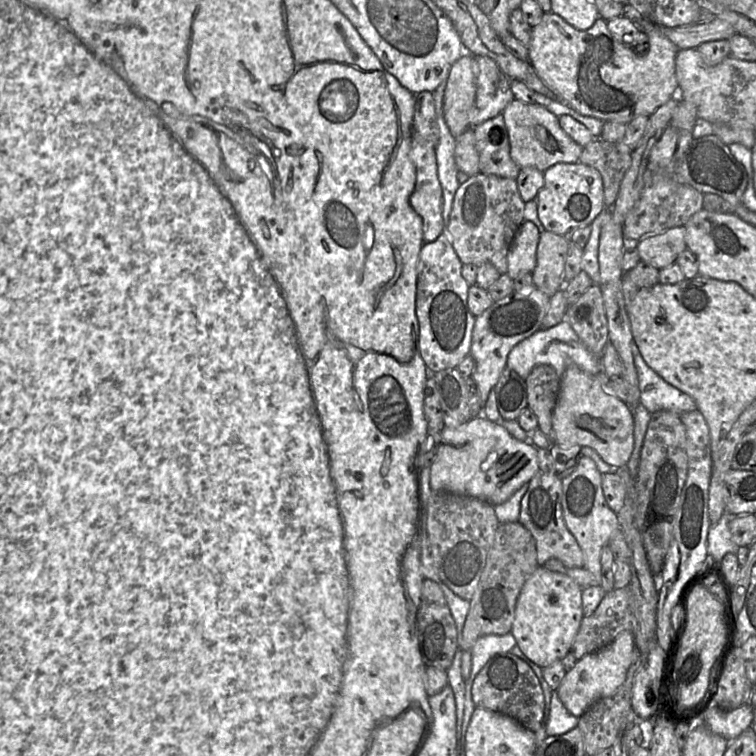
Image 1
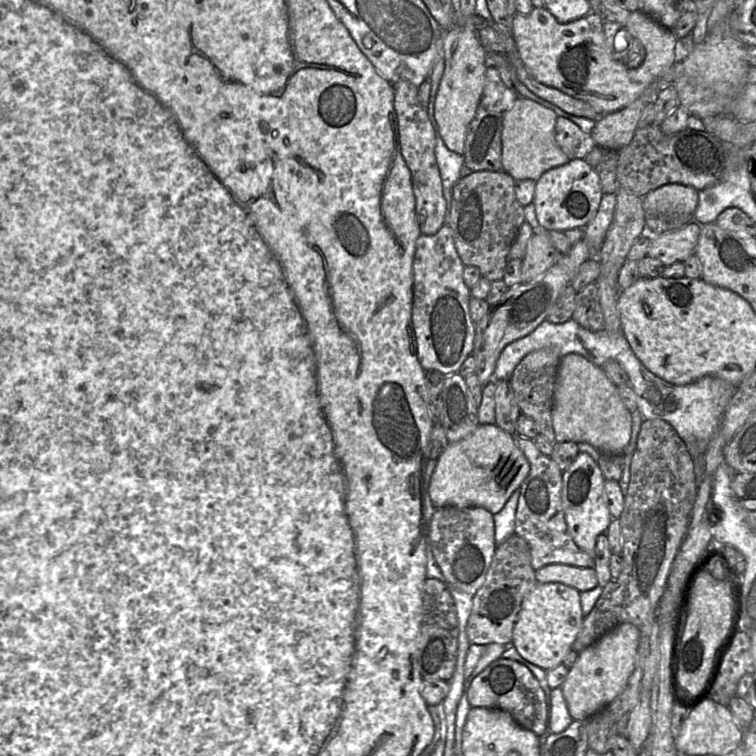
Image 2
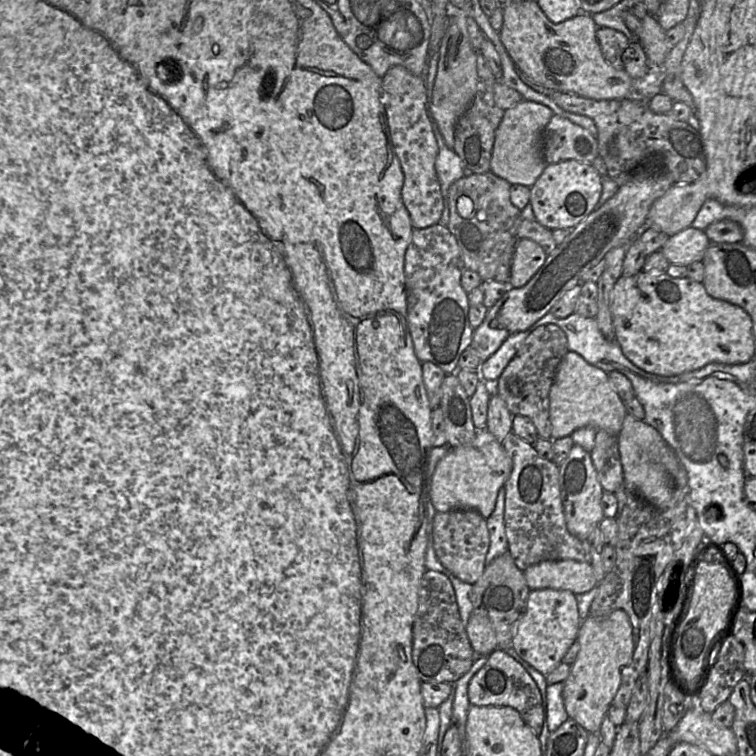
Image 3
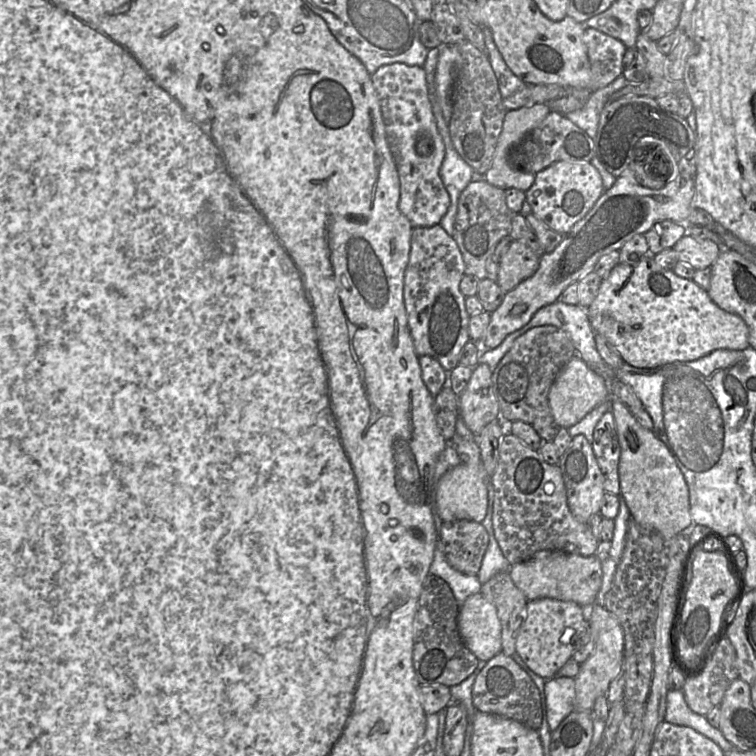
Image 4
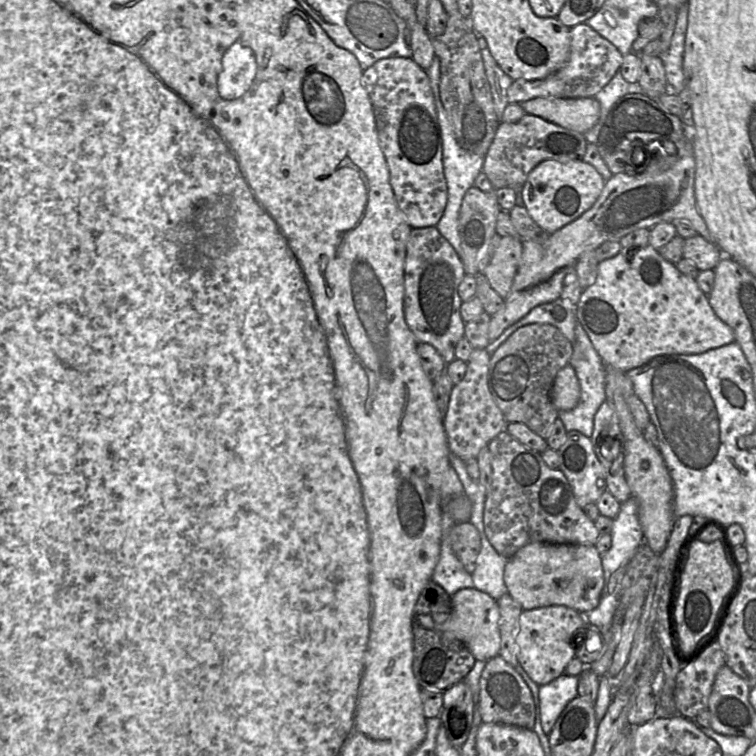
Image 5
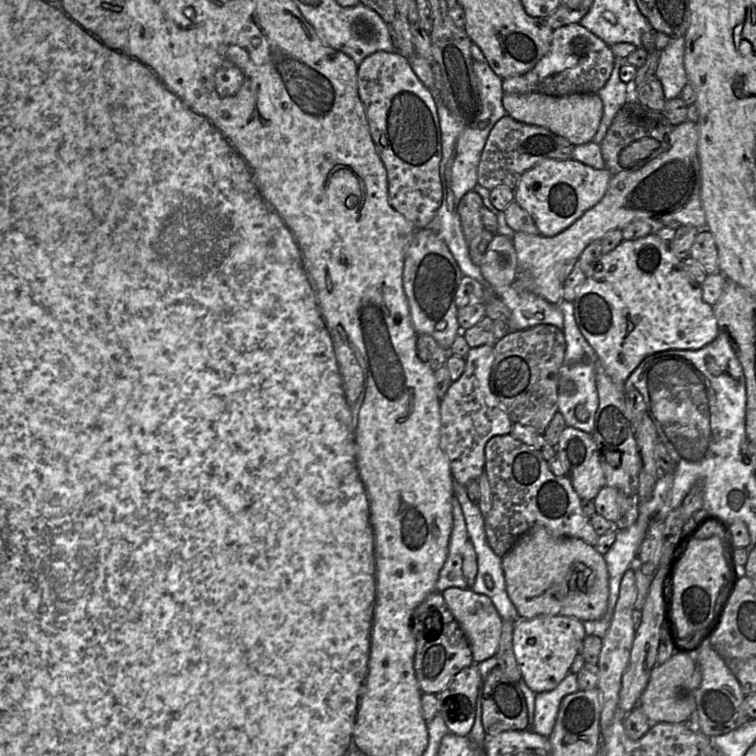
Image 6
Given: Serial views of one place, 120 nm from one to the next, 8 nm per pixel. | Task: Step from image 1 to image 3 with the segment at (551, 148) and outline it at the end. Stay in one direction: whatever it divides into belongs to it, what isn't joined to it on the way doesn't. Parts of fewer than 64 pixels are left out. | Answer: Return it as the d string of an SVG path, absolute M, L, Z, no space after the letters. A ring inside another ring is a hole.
M525 99L505 110L495 134L490 172L511 185L532 187L548 165L542 151L542 133L553 115L549 107Z

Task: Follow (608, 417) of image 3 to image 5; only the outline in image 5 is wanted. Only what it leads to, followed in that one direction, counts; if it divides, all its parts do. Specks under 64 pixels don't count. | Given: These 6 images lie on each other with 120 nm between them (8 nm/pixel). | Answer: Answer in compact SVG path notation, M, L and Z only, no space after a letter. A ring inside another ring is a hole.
M568 363L559 370L551 389L551 400L558 411L575 408L581 395L580 383L575 369Z

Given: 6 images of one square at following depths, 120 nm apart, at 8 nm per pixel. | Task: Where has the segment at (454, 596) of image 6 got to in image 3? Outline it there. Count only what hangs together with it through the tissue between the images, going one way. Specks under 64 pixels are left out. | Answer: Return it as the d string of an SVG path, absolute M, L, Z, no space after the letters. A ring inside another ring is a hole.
M472 614L465 625L465 630L476 654L488 656L498 648L495 629L486 616Z

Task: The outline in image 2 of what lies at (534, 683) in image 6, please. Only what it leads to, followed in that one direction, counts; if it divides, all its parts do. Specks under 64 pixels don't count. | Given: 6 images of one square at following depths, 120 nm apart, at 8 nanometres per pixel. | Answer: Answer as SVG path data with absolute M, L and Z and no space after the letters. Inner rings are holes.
M558 582L536 583L522 601L511 644L530 663L545 671L555 669L572 649L583 619L578 590Z

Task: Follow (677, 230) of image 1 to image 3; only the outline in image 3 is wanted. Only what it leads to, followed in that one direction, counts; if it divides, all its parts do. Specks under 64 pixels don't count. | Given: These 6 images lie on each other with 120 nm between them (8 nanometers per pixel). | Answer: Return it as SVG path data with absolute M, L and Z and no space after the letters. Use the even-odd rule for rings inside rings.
M690 226L670 236L660 251L670 264L688 266L702 261L710 243L704 230Z

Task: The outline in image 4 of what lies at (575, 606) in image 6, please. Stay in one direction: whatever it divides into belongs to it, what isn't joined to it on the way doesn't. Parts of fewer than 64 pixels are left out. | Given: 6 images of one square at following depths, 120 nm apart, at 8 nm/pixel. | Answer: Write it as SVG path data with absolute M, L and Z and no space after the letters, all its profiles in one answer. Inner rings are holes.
M552 550L538 551L529 559L511 565L509 574L528 601L551 598L580 606L595 604L602 583L601 561L596 555L581 556Z

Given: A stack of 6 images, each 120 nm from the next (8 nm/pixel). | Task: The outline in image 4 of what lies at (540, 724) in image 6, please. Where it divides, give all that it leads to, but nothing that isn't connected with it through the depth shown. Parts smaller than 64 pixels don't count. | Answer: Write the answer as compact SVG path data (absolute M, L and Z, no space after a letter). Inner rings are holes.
M555 676L545 681L547 722L551 732L575 710L574 678Z

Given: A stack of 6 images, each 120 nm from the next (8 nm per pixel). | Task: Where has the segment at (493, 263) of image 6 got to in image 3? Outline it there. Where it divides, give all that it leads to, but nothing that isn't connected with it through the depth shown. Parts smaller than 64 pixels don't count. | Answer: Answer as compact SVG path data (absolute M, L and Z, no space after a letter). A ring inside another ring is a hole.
M518 239L515 245L508 285L524 286L542 267L547 258L543 248L531 239Z

